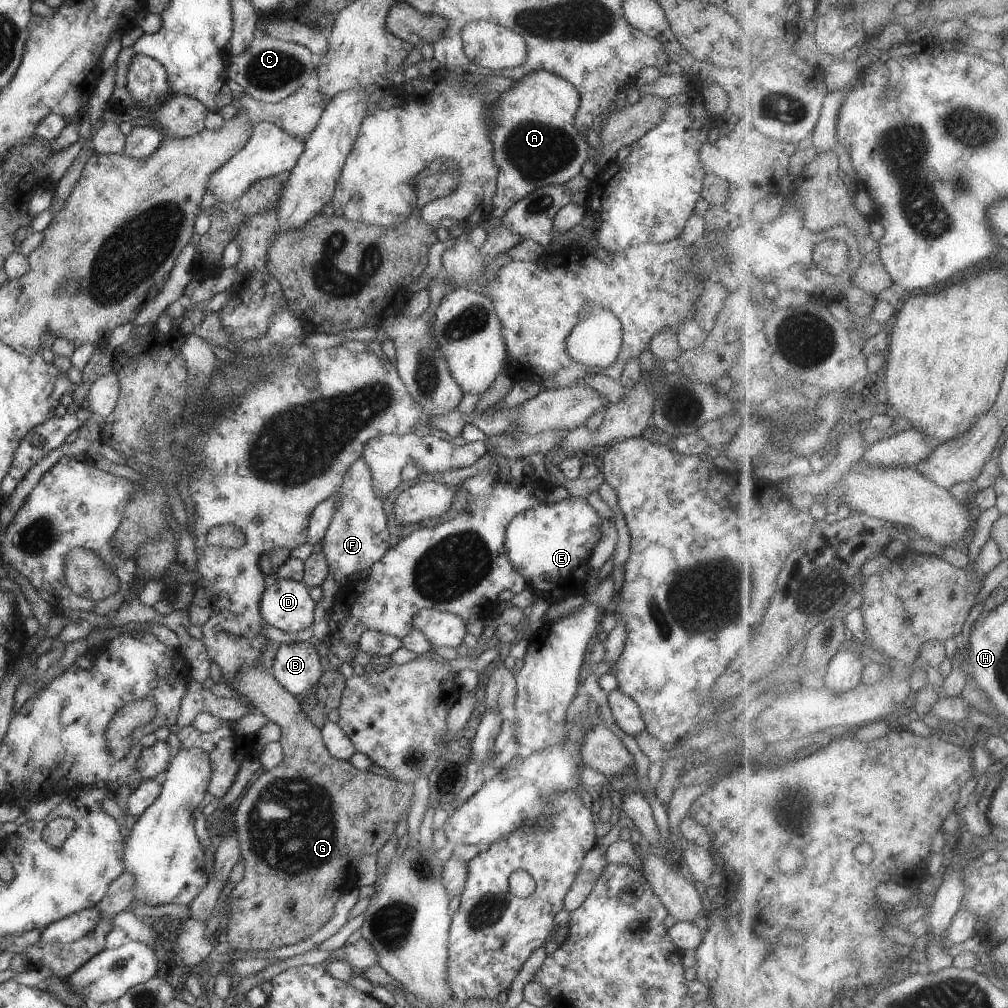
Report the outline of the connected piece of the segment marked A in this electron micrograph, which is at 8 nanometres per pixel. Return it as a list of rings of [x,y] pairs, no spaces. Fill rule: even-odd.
[[[547,70],[532,71],[491,102],[491,144],[494,145],[494,164],[498,167],[497,191],[491,215],[500,218],[509,208],[532,191],[546,185],[565,185],[580,174],[582,164],[591,154],[591,147],[574,126],[581,98],[573,84]]]

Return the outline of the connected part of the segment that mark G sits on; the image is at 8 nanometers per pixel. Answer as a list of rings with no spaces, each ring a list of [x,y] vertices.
[[[246,669],[240,671],[235,675],[235,678],[226,683],[230,688],[248,698],[254,705],[256,710],[259,710],[267,716],[270,721],[275,722],[281,728],[281,738],[279,742],[282,745],[284,758],[282,762],[273,769],[264,771],[261,776],[256,778],[254,784],[250,784],[242,795],[240,806],[234,814],[236,820],[236,832],[240,841],[241,853],[245,864],[245,876],[243,880],[232,888],[229,897],[229,913],[227,914],[227,924],[225,926],[223,939],[228,942],[228,948],[232,952],[239,952],[244,950],[278,950],[282,946],[296,944],[298,941],[303,941],[312,937],[315,932],[318,932],[329,920],[332,918],[334,906],[338,902],[338,898],[343,893],[355,888],[357,882],[357,870],[360,864],[360,859],[364,854],[376,855],[379,850],[392,838],[395,833],[396,824],[400,820],[407,820],[410,809],[412,808],[412,801],[414,798],[414,787],[408,783],[392,779],[382,775],[375,775],[370,771],[358,770],[355,766],[350,764],[350,761],[341,761],[335,759],[326,748],[322,740],[321,729],[319,729],[304,713],[299,702],[291,692],[288,692],[269,672],[258,669]]]

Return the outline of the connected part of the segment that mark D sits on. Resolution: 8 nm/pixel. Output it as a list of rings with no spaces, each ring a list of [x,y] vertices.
[[[278,579],[265,587],[259,611],[268,626],[298,632],[314,622],[316,605],[303,581]]]

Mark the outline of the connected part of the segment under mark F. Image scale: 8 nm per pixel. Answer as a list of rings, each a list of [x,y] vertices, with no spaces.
[[[360,457],[345,472],[342,486],[337,492],[339,504],[322,540],[322,552],[327,560],[330,574],[339,582],[341,588],[348,582],[348,576],[369,569],[378,562],[391,547],[390,530],[384,499],[375,493],[373,474],[370,467]]]

